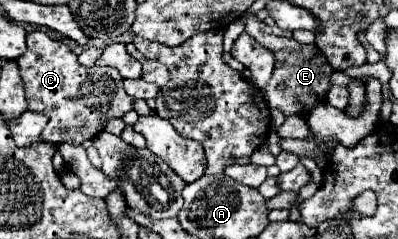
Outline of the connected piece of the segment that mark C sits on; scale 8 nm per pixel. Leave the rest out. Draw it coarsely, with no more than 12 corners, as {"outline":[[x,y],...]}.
{"outline":[[27,35],[17,59],[41,139],[79,145],[133,109],[119,71]]}

